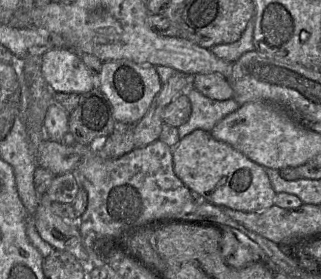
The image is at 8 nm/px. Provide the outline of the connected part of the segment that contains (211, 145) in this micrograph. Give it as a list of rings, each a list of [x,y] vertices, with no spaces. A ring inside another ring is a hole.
[[[196,129],[172,148],[173,169],[176,176],[193,194],[209,203],[237,211],[263,211],[274,205],[276,192],[265,168],[227,143],[216,140],[210,132]]]

